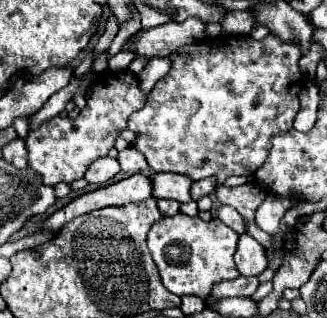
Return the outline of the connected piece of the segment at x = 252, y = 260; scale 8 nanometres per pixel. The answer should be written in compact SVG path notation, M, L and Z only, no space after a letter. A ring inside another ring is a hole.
M243 234L235 252L235 264L243 276L259 276L267 268L267 250L253 236Z

